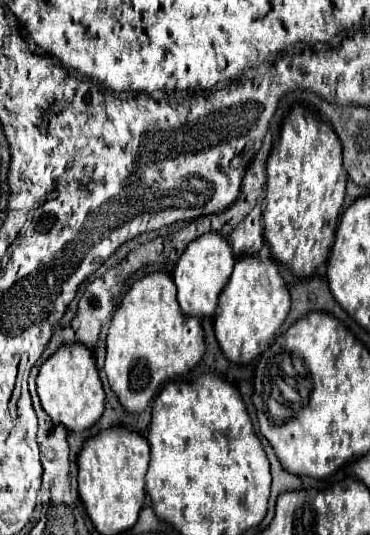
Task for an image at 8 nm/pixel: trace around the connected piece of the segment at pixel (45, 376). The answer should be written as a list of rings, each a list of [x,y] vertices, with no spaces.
[[[64,344],[60,346],[38,370],[36,378],[38,396],[42,408],[54,424],[62,424],[72,432],[82,432],[90,428],[104,412],[104,390],[102,380],[96,370],[96,360],[90,348],[84,344]]]

